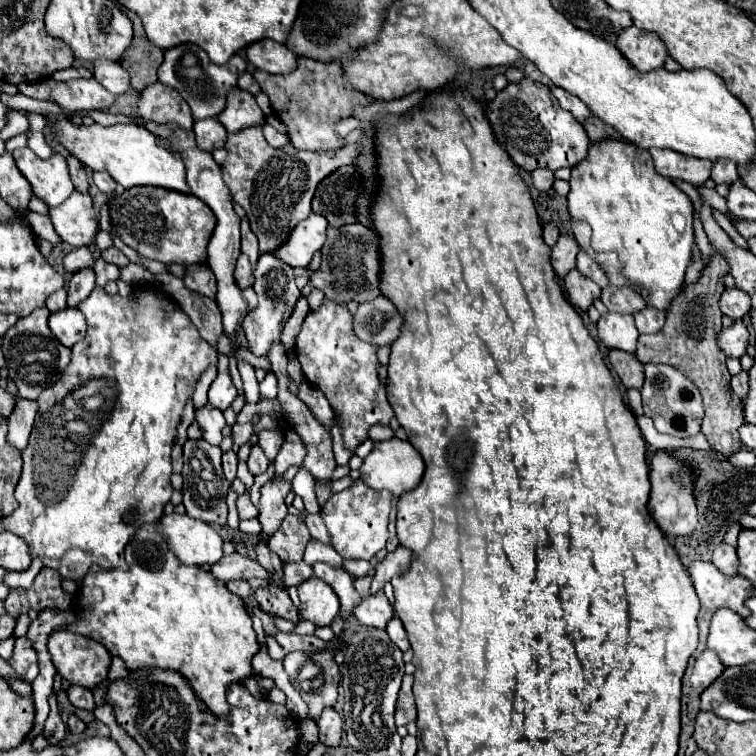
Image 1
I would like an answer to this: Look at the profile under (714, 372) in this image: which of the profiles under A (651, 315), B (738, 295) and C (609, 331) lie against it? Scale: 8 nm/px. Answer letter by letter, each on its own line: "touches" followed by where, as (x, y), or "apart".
A: touches (656, 331)
B: touches (719, 302)
C: touches (636, 343)

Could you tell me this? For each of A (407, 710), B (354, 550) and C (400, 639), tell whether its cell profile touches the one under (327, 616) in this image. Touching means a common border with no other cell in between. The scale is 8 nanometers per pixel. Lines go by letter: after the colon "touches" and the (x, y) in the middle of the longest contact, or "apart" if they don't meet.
A: apart
B: apart
C: apart

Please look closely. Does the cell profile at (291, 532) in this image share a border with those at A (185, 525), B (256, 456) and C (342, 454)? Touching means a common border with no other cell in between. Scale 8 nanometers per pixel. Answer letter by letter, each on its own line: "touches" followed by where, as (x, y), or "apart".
A: apart
B: apart
C: apart

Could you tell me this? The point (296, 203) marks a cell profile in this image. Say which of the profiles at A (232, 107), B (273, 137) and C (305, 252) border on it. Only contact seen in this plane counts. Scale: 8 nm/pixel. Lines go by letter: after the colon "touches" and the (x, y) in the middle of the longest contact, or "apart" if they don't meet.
A: touches (246, 127)
B: touches (269, 143)
C: touches (292, 231)

